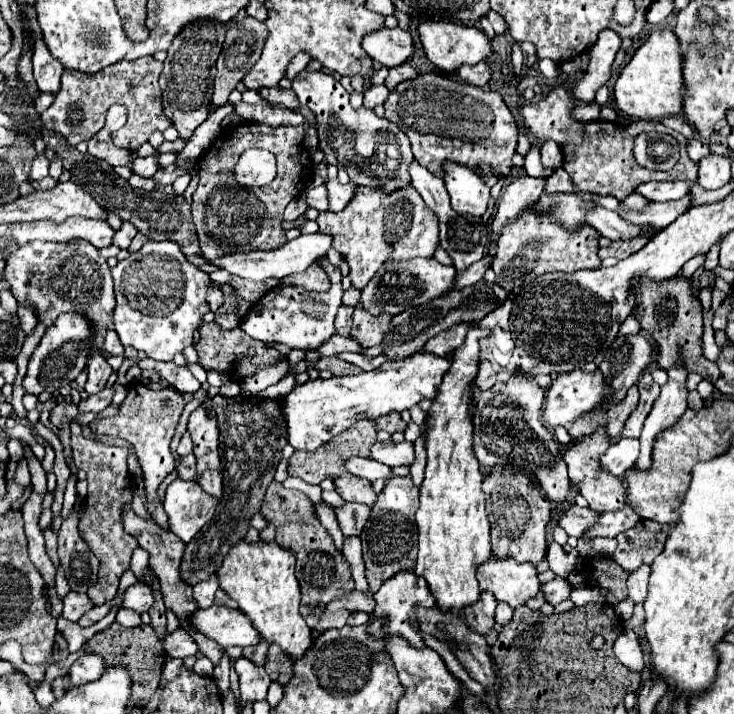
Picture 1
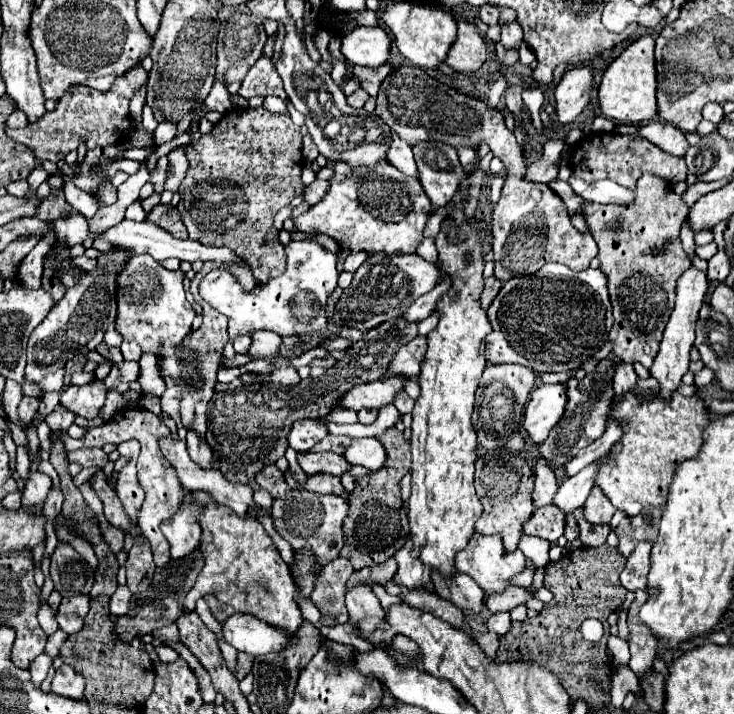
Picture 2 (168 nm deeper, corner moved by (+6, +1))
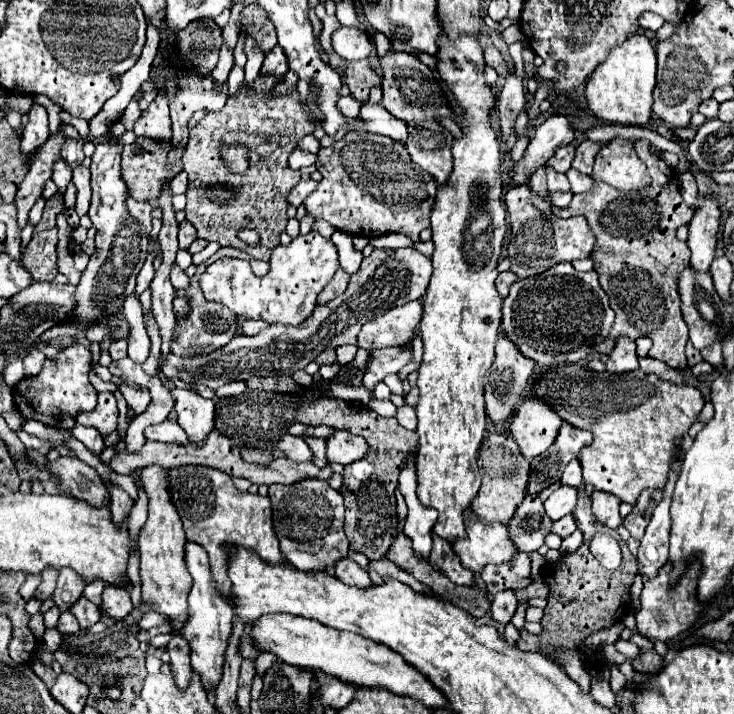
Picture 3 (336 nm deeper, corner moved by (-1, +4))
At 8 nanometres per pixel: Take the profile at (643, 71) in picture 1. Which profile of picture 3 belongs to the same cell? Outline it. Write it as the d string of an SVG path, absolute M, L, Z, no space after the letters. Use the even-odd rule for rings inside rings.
M643 34L629 36L623 44L611 48L609 56L593 70L585 86L585 100L589 110L611 124L633 124L645 126L651 120L653 88L655 88L655 48L651 40Z

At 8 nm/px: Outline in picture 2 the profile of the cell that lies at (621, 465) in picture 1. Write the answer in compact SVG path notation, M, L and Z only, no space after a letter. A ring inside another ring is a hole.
M606 453L600 459L596 459L594 463L590 463L588 467L584 467L578 475L568 477L558 487L558 493L554 497L554 503L562 511L566 511L566 513L572 513L576 507L582 507L584 501L586 501L586 497L590 495L590 489L594 487L594 481L596 481L596 475L598 475L600 467L606 465L610 459L612 459L612 455Z

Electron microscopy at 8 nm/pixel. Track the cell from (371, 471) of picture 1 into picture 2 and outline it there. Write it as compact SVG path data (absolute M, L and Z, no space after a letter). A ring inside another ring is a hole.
M298 453L298 463L308 475L314 475L314 473L344 475L352 467L344 459L344 455L338 455L338 453Z

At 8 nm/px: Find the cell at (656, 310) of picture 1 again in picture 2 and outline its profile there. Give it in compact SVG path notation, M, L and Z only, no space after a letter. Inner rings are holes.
M650 173L638 179L636 201L630 205L586 203L586 221L598 243L600 269L608 275L610 301L614 303L614 325L608 339L624 363L642 363L650 369L658 353L662 331L674 309L676 283L690 267L690 259L678 239L686 211L688 207L672 191L670 183ZM652 249L660 251L660 255L650 255Z

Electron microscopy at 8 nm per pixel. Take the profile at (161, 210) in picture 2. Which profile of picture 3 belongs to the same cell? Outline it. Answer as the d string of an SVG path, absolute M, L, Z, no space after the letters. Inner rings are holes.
M187 220L181 222L181 224L179 224L179 248L181 248L181 250L187 250L195 240L197 240L195 228L193 228Z

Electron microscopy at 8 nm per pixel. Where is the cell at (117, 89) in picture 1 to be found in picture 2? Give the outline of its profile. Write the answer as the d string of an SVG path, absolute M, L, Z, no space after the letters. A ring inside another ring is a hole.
M142 65L128 69L126 73L122 73L120 77L116 77L116 81L112 83L108 93L102 91L94 91L90 87L70 87L56 103L54 111L44 113L38 121L28 123L26 129L8 129L8 135L18 141L28 145L34 155L36 155L36 163L40 165L44 159L50 161L60 161L64 159L72 149L76 149L82 143L86 143L88 149L94 147L110 147L110 145L118 145L120 141L124 141L134 123L130 119L130 99L134 97L134 93L146 85L148 81L148 73Z

